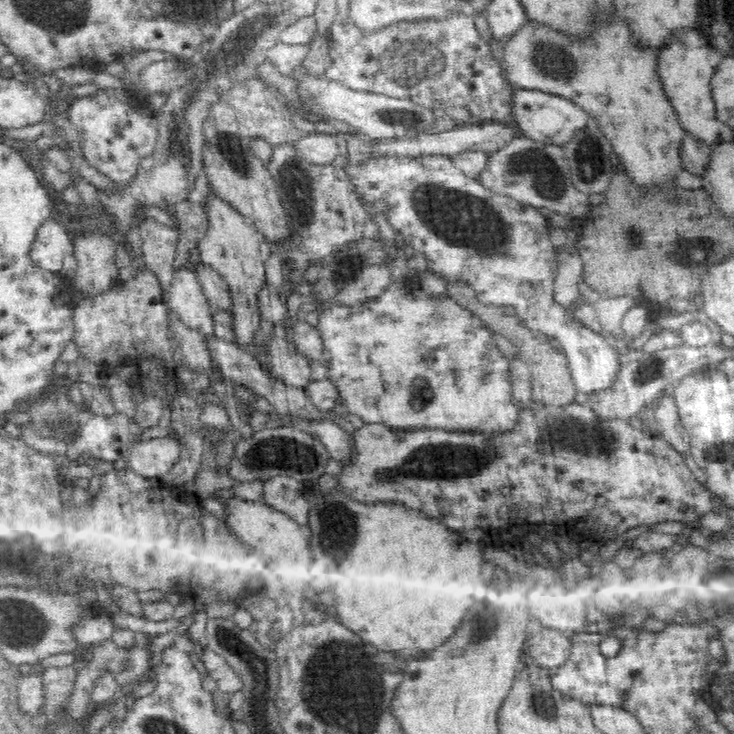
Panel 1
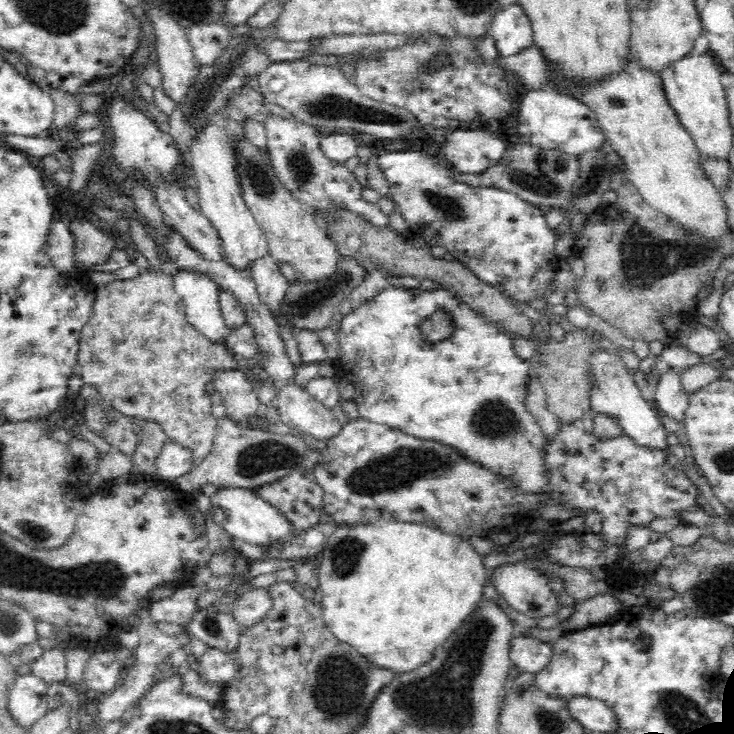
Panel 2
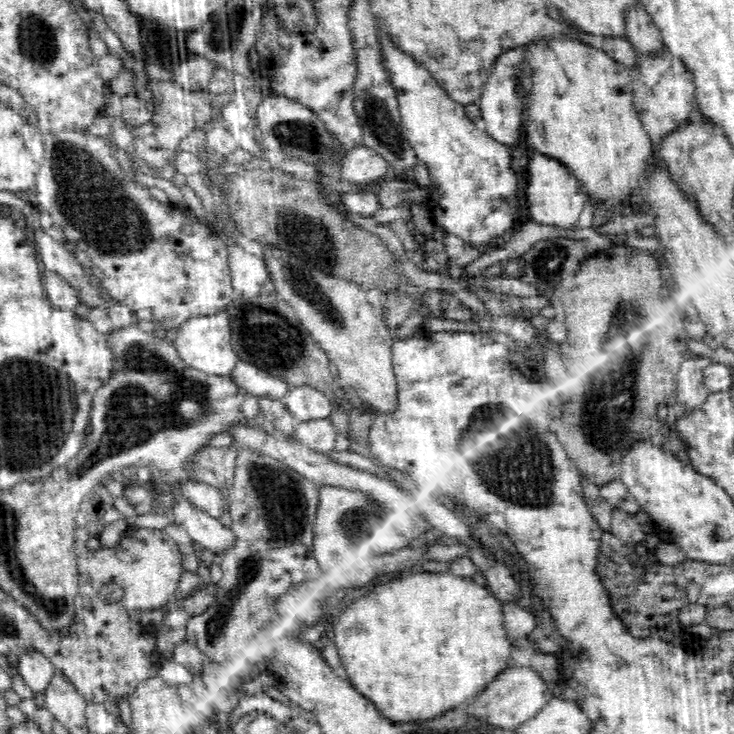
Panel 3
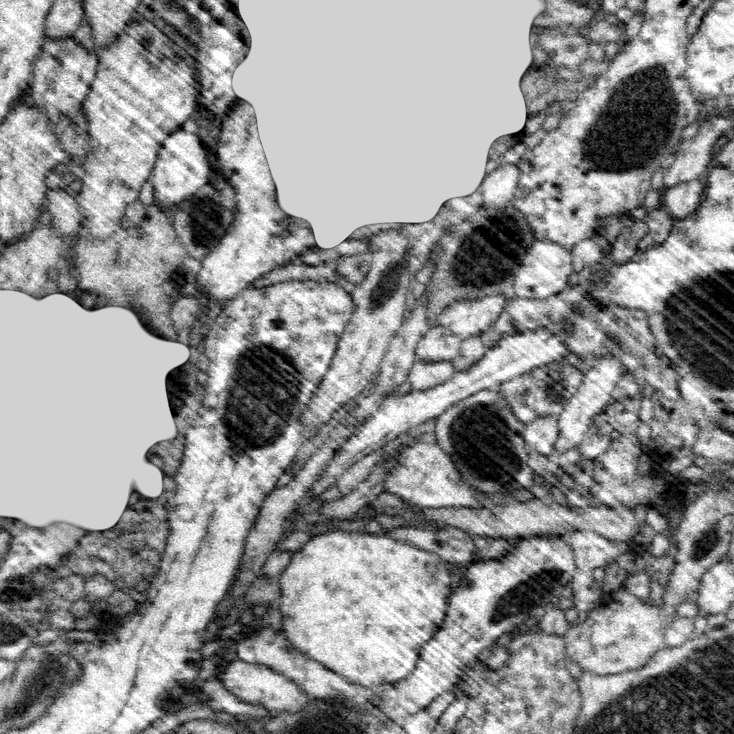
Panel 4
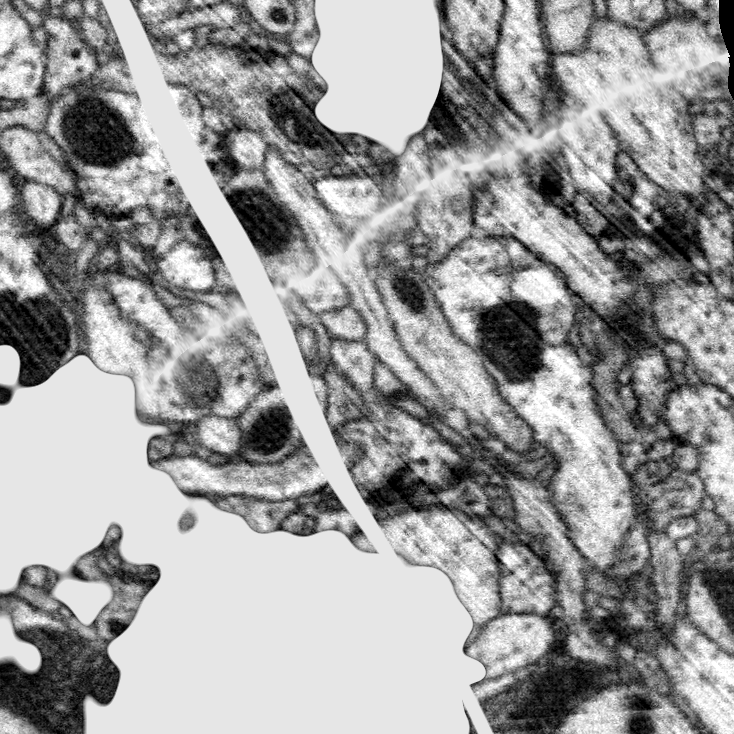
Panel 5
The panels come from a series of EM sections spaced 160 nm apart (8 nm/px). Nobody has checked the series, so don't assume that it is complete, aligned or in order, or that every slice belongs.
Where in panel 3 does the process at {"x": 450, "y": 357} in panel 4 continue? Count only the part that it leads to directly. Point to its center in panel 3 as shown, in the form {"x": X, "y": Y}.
{"x": 306, "y": 403}

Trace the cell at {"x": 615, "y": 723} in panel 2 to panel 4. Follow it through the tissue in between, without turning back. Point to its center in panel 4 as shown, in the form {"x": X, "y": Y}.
{"x": 255, "y": 686}

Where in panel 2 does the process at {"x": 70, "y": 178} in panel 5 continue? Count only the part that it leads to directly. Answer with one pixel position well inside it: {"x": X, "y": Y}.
{"x": 93, "y": 248}

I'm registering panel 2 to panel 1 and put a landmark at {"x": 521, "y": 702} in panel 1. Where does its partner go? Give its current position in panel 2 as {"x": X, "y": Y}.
{"x": 515, "y": 702}

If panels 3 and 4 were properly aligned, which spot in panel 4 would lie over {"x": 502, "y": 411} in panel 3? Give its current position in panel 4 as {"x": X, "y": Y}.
{"x": 252, "y": 354}

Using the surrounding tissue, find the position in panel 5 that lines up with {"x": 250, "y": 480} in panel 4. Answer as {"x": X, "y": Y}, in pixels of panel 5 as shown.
{"x": 530, "y": 435}

